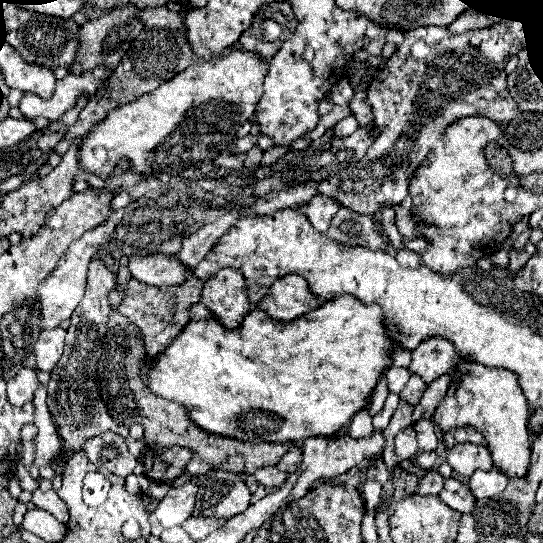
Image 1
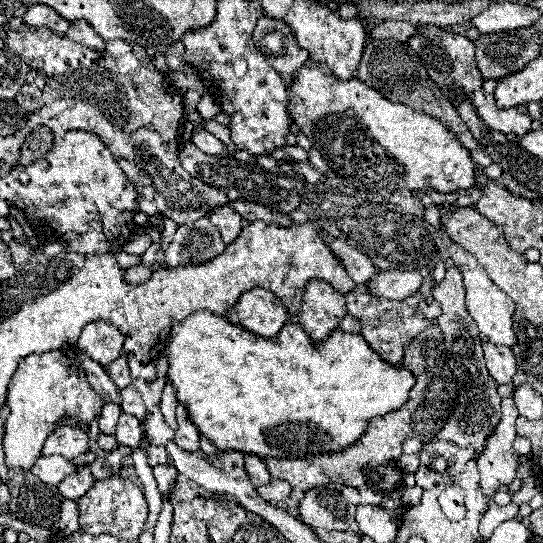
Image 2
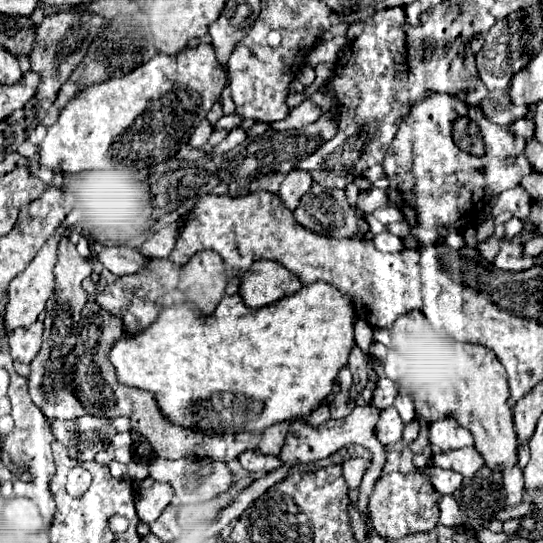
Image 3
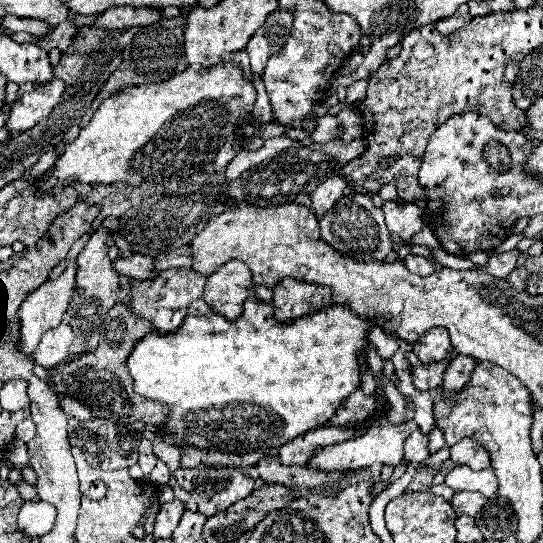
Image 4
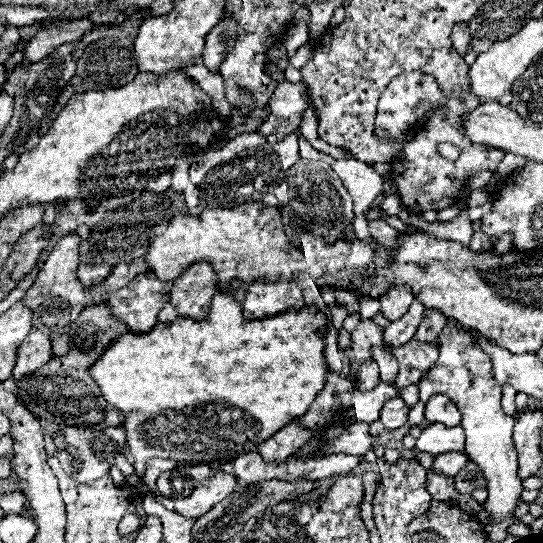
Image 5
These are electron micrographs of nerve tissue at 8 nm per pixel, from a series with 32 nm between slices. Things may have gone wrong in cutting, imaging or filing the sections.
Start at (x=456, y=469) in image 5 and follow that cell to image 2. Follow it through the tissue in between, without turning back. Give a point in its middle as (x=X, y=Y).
(x=74, y=487)

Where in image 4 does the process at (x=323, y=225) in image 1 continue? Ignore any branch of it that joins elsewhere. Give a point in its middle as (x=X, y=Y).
(x=326, y=195)

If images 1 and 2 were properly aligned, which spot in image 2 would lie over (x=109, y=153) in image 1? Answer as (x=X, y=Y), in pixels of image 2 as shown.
(x=440, y=167)

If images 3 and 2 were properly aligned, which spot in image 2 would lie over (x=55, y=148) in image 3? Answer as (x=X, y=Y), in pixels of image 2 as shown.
(x=463, y=169)

